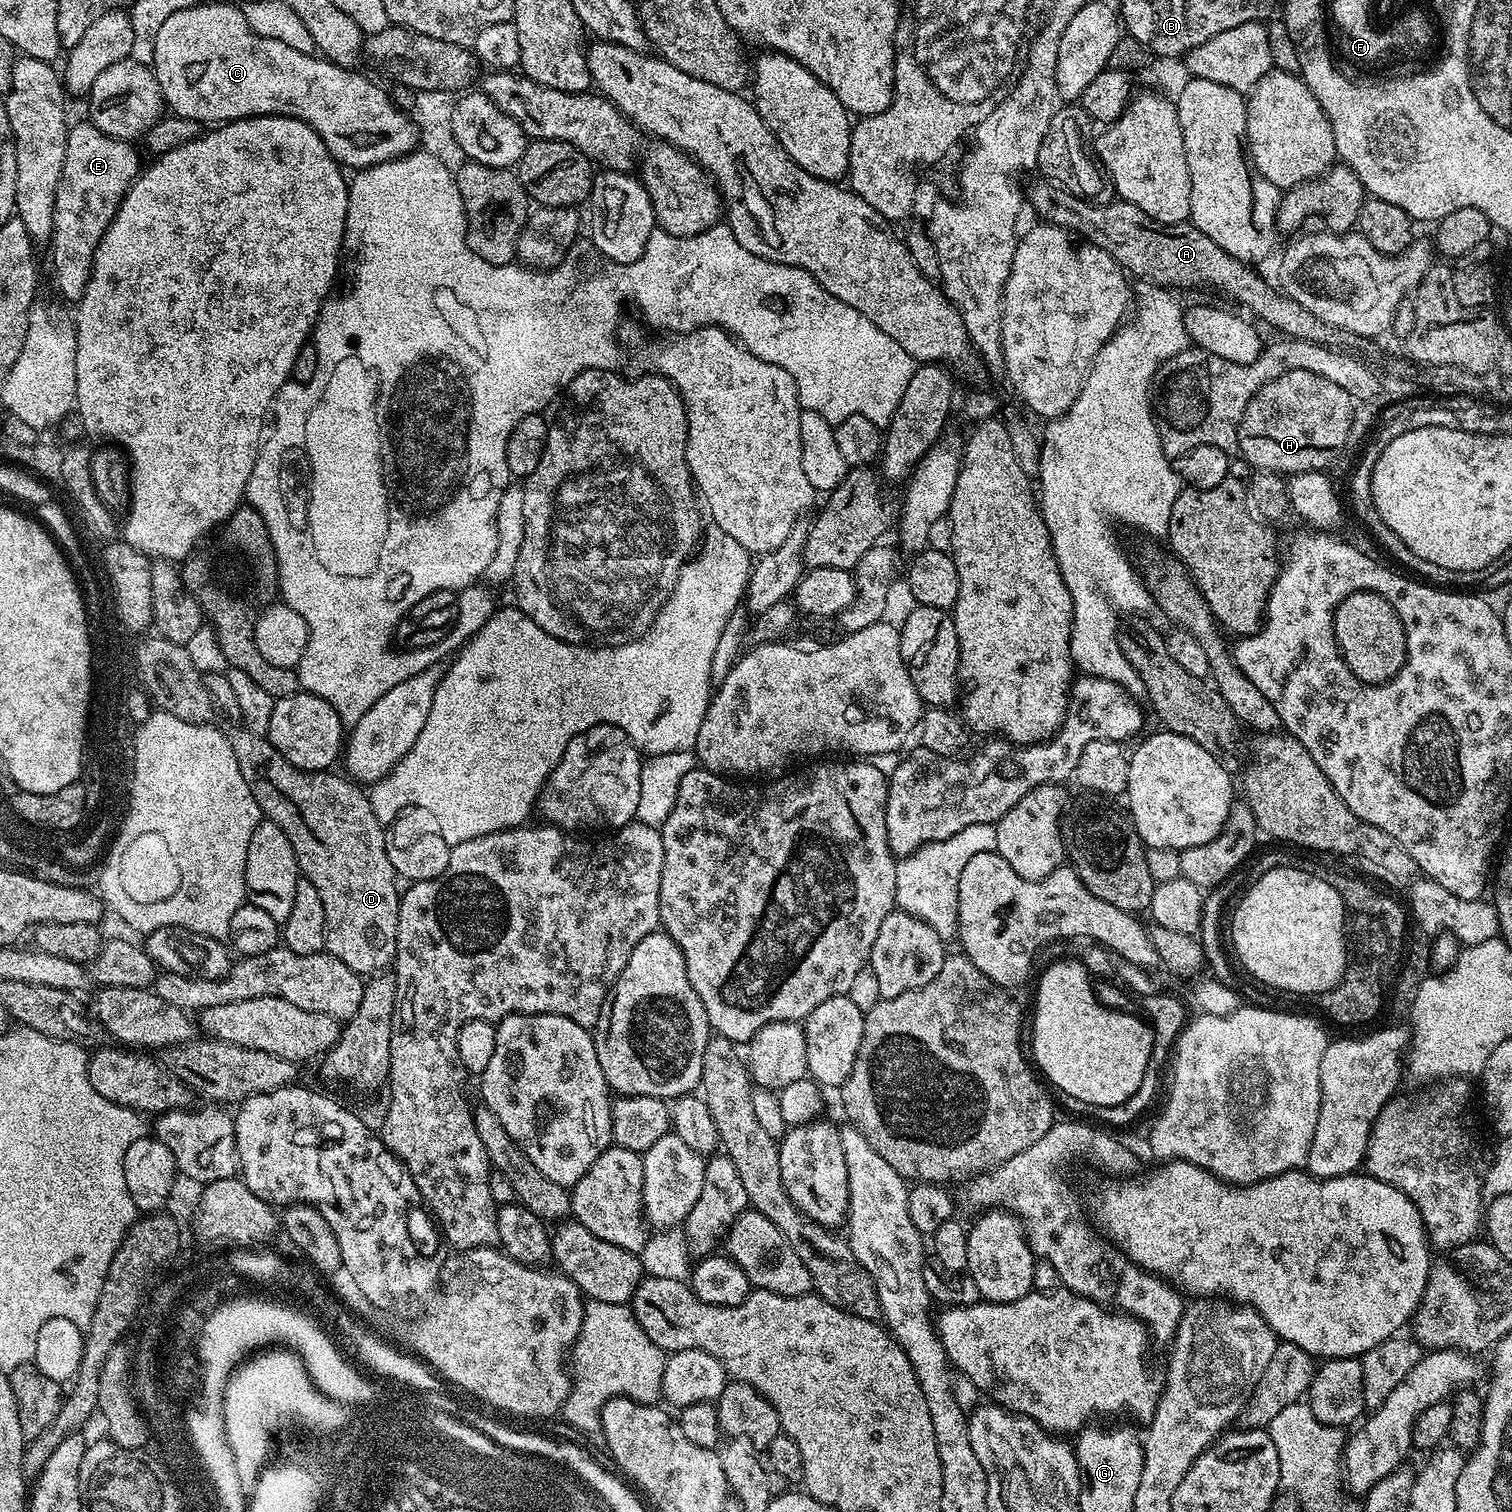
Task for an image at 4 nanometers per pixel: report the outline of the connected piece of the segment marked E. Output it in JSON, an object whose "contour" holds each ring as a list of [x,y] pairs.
{"contour":[[[91,122],[73,123],[69,127],[64,178],[58,186],[54,202],[50,249],[56,288],[71,302],[79,302],[82,294],[86,294],[98,246],[116,217],[124,195],[142,171],[140,156],[134,145],[110,134],[102,134],[102,130]]]}

